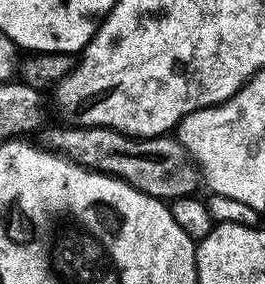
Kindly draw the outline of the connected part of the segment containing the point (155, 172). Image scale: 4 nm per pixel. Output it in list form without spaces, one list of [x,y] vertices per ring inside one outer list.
[[[56,127],[47,130],[47,146],[74,162],[89,168],[114,175],[132,184],[138,191],[156,196],[163,201],[195,194],[201,184],[201,172],[194,158],[181,142],[170,135],[141,139],[126,135],[110,127]]]

